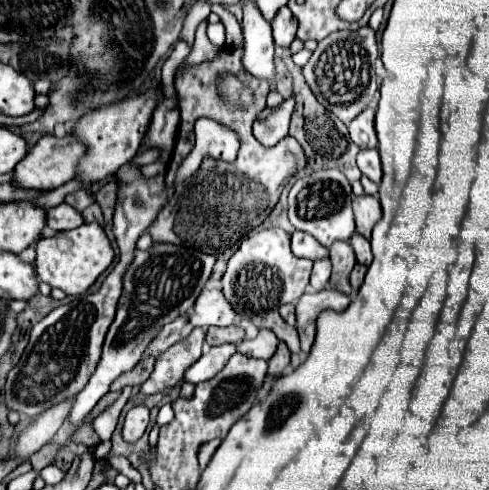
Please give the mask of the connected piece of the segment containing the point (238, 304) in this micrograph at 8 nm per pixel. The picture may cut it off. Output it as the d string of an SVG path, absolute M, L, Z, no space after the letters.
M269 228L247 236L227 264L223 276L223 294L241 316L249 318L257 328L273 330L291 352L299 352L297 330L281 318L279 306L297 302L301 298L309 284L313 262L297 258L289 248L289 238L291 236L281 228Z

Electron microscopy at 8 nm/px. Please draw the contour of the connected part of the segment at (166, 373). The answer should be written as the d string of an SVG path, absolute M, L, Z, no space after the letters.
M193 328L183 342L177 342L173 348L159 354L151 376L141 384L141 394L157 394L177 386L183 380L185 370L199 360L203 340L205 328Z

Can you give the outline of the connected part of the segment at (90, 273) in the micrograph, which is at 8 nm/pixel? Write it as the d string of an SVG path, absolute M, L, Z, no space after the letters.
M93 222L83 224L73 230L57 232L53 238L41 238L37 242L37 260L35 270L41 282L47 282L51 288L61 288L65 294L85 294L95 280L113 264L115 250L105 234L105 230Z

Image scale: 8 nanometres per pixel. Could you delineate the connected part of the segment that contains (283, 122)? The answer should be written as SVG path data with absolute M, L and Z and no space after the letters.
M293 98L285 100L277 108L265 108L253 122L253 136L263 146L275 146L289 132L289 120L293 114Z

